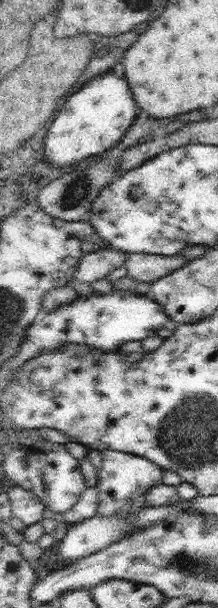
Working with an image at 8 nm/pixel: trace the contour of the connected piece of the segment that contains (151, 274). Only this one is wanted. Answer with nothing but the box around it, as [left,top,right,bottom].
[126,253,191,283]

